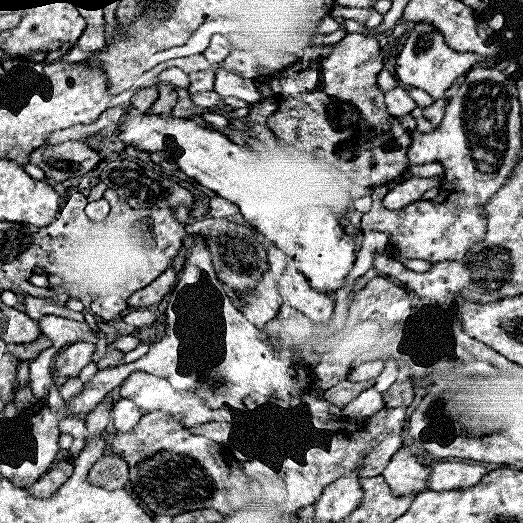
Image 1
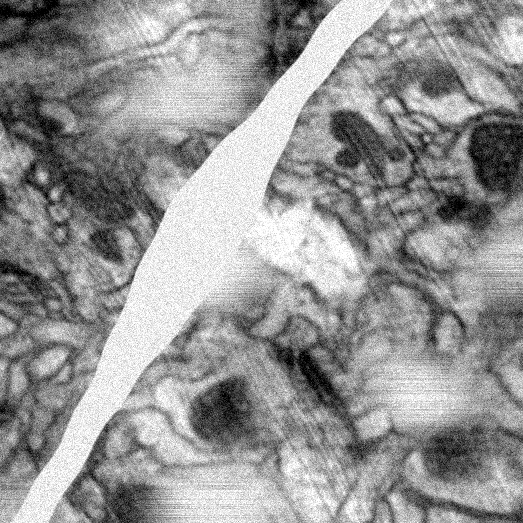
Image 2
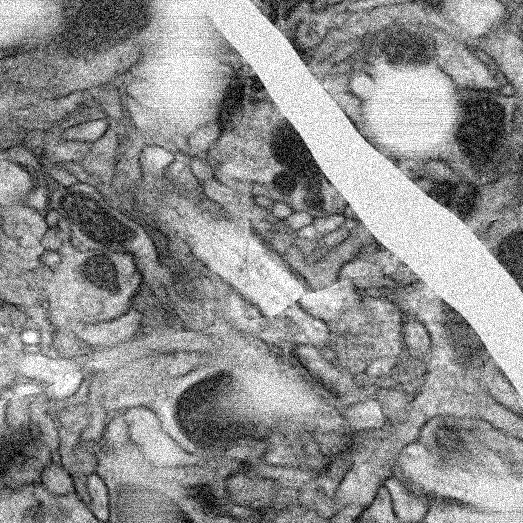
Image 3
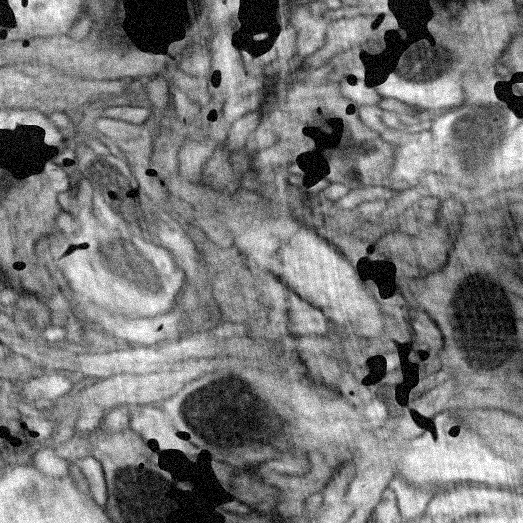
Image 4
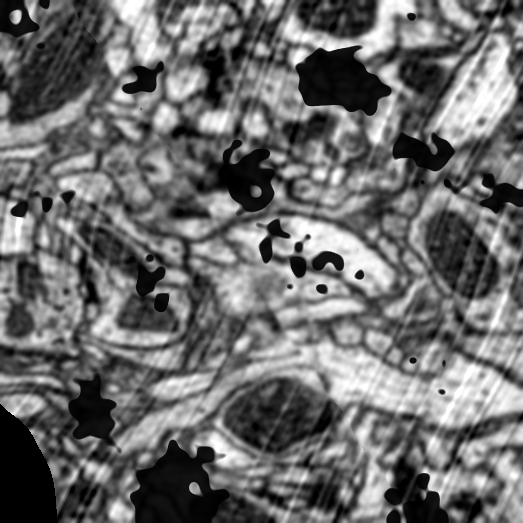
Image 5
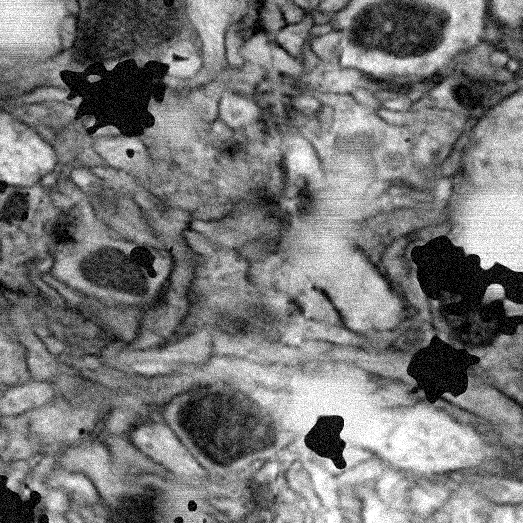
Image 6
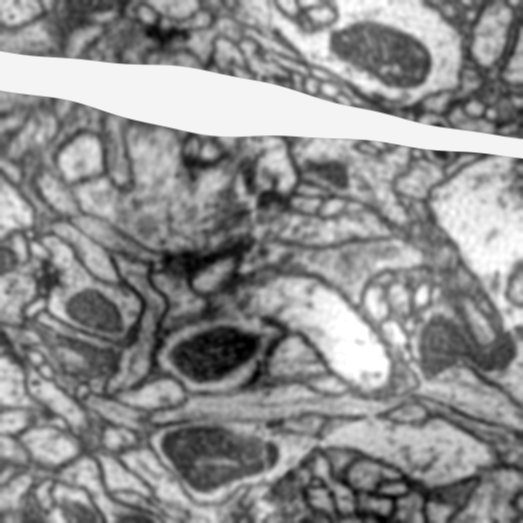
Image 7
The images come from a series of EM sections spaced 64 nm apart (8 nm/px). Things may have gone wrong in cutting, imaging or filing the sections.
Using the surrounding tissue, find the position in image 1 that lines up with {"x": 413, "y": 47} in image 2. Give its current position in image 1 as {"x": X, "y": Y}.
{"x": 401, "y": 8}

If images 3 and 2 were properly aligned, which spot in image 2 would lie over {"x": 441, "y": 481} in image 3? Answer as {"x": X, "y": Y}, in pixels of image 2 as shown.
{"x": 438, "y": 487}

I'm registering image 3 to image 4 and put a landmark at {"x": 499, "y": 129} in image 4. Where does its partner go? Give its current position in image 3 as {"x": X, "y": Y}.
{"x": 497, "y": 115}

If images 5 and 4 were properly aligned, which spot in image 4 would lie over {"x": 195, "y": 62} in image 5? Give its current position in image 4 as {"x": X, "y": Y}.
{"x": 253, "y": 83}

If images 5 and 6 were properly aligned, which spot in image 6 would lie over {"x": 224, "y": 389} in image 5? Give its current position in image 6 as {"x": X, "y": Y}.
{"x": 180, "y": 378}

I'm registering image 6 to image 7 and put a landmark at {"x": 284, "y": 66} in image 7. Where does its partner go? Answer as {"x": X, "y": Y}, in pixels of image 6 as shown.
{"x": 293, "y": 105}

